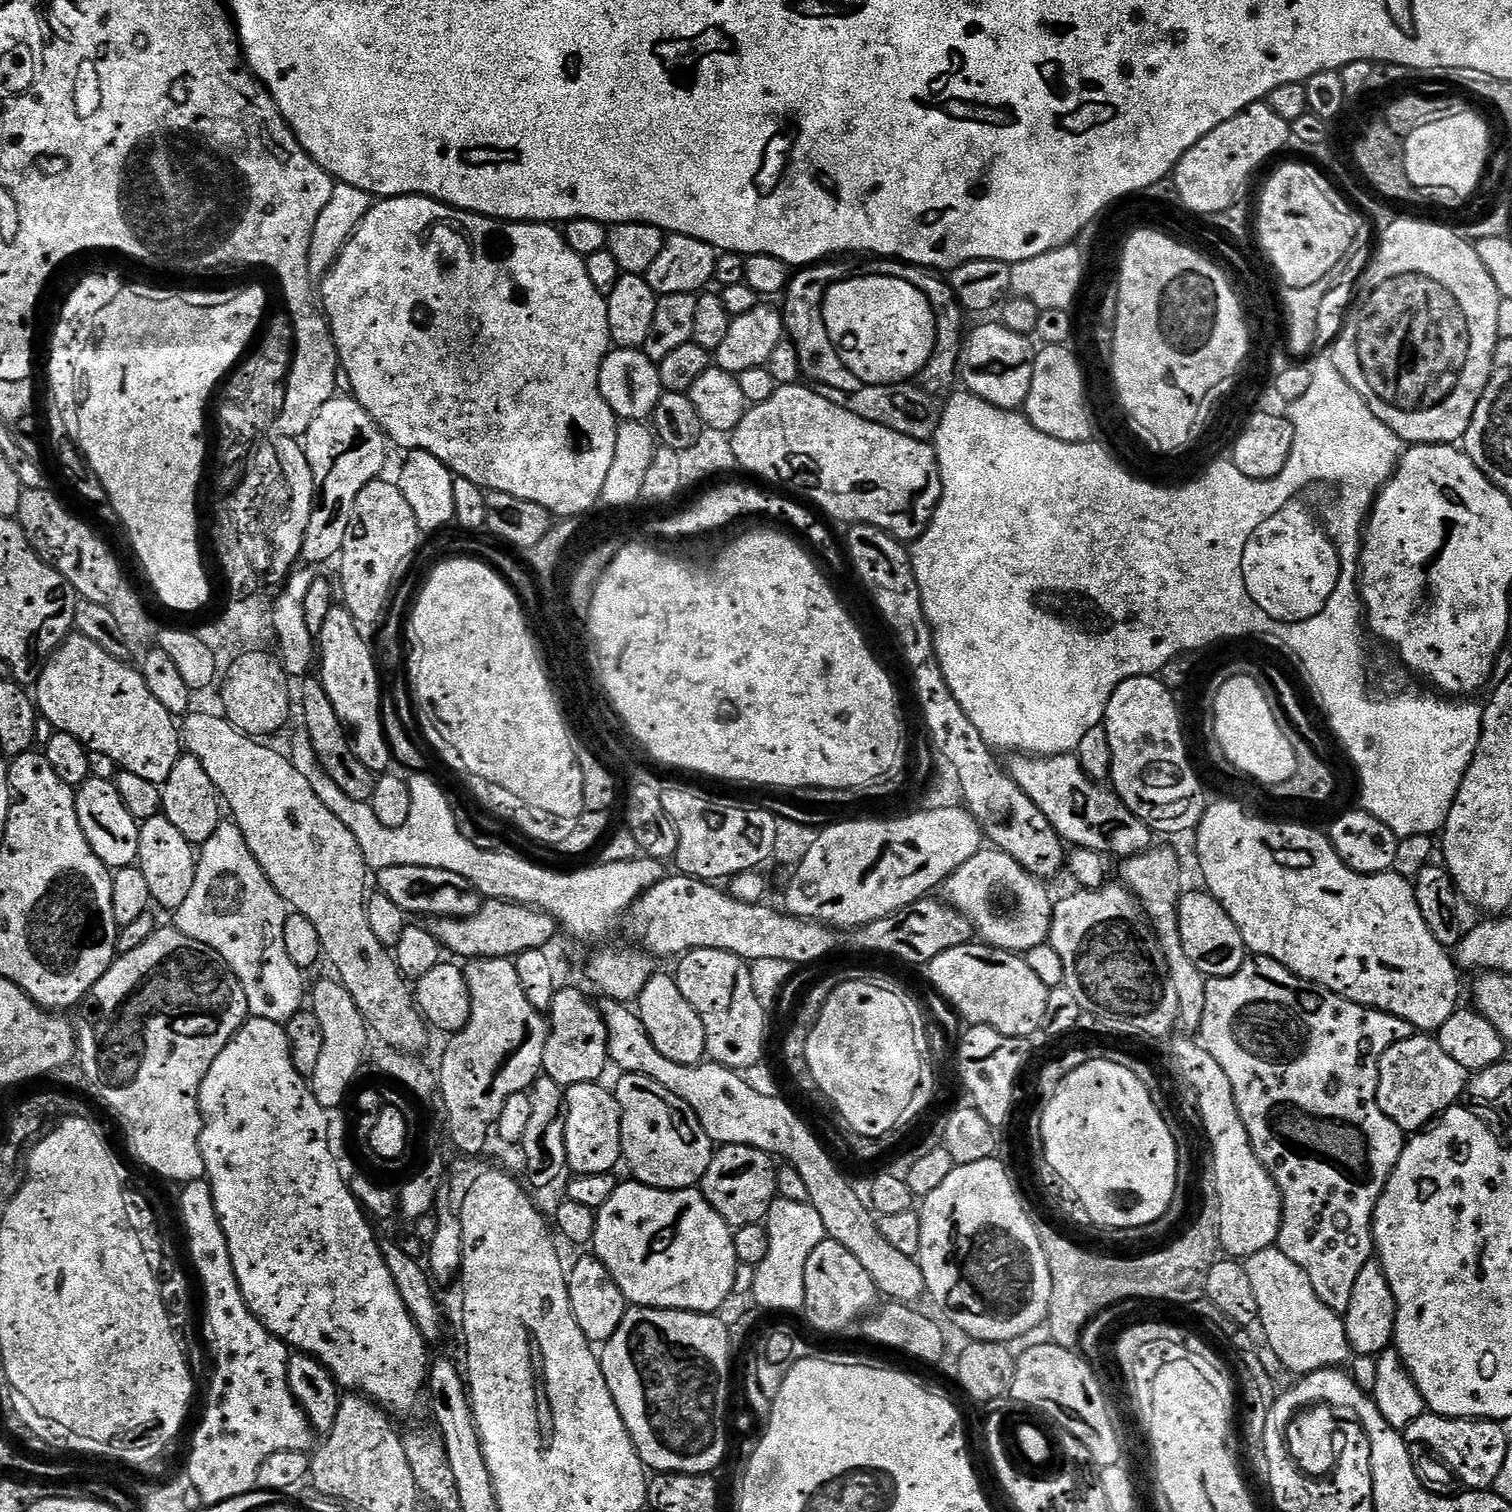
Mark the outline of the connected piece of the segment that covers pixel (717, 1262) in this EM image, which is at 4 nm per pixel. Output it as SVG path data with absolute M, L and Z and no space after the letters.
M639 1182L631 1183L617 1183L614 1194L610 1194L610 1202L606 1202L606 1206L602 1206L596 1212L596 1229L590 1245L591 1251L603 1262L606 1270L610 1270L614 1282L618 1282L618 1286L627 1298L629 1305L641 1308L671 1308L681 1312L719 1313L722 1302L726 1302L726 1298L737 1287L736 1268L738 1269L738 1261L734 1250L733 1229L729 1228L728 1223L717 1214L714 1206L710 1206L710 1202L704 1197L704 1193L696 1188L677 1188L673 1194L666 1188L652 1188L649 1184Z

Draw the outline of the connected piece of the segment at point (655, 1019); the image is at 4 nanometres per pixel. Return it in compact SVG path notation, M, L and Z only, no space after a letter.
M654 974L650 982L646 982L638 1001L638 1015L642 1026L646 1026L646 1034L650 1034L650 1042L654 1042L670 1062L699 1064L705 1059L706 1030L702 1018L698 1018L698 1010L682 998L682 990L678 990L671 975Z

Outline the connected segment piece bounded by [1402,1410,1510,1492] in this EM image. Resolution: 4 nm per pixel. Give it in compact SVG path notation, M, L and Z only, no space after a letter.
M1425 1411L1410 1426L1402 1429L1404 1441L1416 1444L1433 1452L1458 1479L1464 1483L1465 1489L1473 1492L1486 1492L1494 1489L1494 1478L1498 1478L1502 1470L1502 1462L1506 1459L1506 1450L1510 1446L1508 1432L1503 1423L1494 1420L1478 1420L1440 1416L1436 1412Z

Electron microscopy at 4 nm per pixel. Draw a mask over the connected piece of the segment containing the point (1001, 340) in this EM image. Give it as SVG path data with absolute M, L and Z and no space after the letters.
M1002 323L980 324L964 340L964 349L958 359L959 379L963 387L973 396L982 398L982 402L1015 412L1027 405L1030 382L1034 382L1037 351L1037 345L1029 337L1014 334L1014 330L1006 330Z

